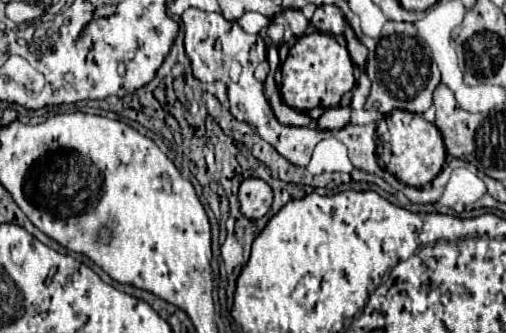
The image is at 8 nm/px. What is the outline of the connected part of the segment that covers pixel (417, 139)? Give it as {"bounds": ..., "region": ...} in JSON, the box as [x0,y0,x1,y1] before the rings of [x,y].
{"bounds":[377,110,445,188],"region":[[[393,110],[377,124],[377,156],[381,164],[407,186],[421,188],[429,184],[443,168],[445,144],[435,124],[407,110]]]}

